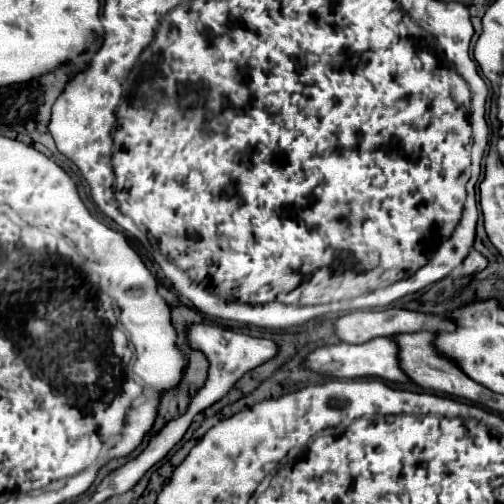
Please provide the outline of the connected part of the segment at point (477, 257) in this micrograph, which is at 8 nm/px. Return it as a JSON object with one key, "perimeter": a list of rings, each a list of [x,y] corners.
{"perimeter":[[[470,250],[468,258],[466,258],[464,264],[462,264],[462,274],[468,276],[468,274],[474,274],[474,272],[480,272],[480,270],[484,270],[486,266],[488,266],[488,260],[486,260],[478,250]]]}

